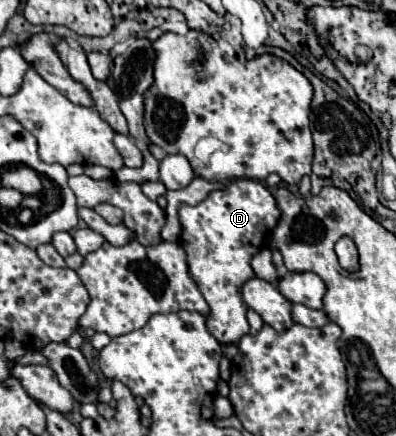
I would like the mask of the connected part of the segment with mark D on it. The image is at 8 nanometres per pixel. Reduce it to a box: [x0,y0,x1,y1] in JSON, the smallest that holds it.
[177,179,281,345]

